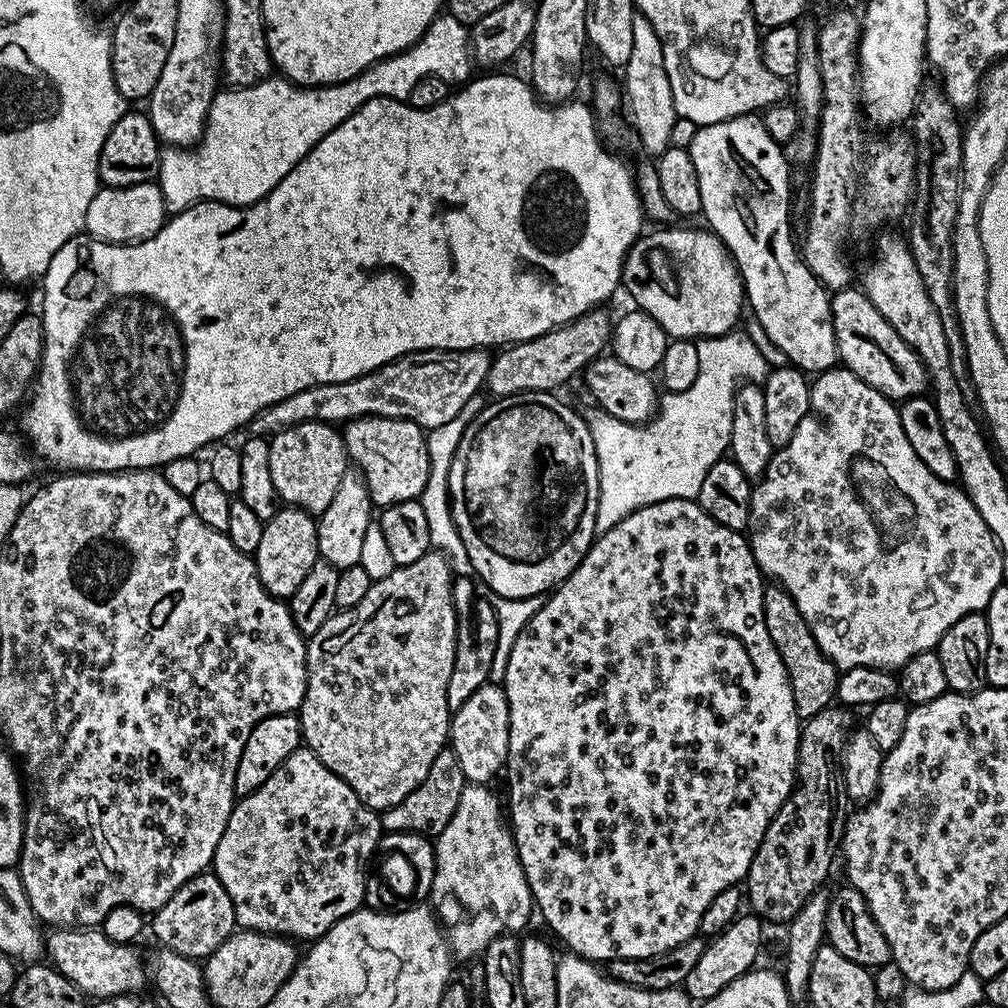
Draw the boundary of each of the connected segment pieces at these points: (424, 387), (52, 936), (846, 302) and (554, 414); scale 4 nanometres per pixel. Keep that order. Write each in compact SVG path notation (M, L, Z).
M467 348L457 352L411 352L409 356L399 356L397 360L391 360L378 370L362 374L350 382L330 382L310 386L310 390L298 390L298 394L290 394L290 398L274 402L274 406L254 414L246 428L251 435L268 438L284 428L293 428L295 424L302 422L323 420L325 424L340 426L347 421L357 420L360 416L389 416L399 420L412 420L425 430L437 428L442 426L442 422L450 422L450 418L454 418L454 414L458 414L462 406L466 406L468 399L485 387L491 365L492 356L482 348Z
M56 928L45 937L49 959L68 981L74 982L84 995L108 999L141 993L148 984L148 972L132 944L116 944L101 929Z
M849 286L833 291L832 325L836 335L836 354L839 363L849 368L854 375L862 378L874 390L888 397L893 402L903 402L921 395L929 387L928 373L924 371L924 363L918 354L902 338L898 338L898 330L878 314L874 302L863 290Z
M519 392L485 403L484 409L470 422L470 426L466 426L462 442L458 442L458 450L450 466L448 494L452 502L452 517L458 526L458 534L462 534L467 563L477 572L475 575L479 579L485 580L492 591L510 600L551 593L580 565L597 535L594 518L598 510L598 458L594 450L594 438L590 438L587 419L581 413L579 416L570 405L563 404L552 392Z

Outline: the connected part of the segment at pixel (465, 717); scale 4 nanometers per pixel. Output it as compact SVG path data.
M486 683L450 716L450 747L462 766L462 774L468 784L491 785L496 775L501 775L508 759L510 738L510 714L503 687Z

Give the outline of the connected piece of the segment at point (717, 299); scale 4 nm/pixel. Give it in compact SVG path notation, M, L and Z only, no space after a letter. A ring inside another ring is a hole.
M664 226L661 232L652 232L641 235L640 239L633 244L628 255L624 257L624 270L622 273L623 291L628 291L632 295L632 300L637 309L641 312L648 312L650 318L654 318L654 322L658 322L658 326L662 326L664 331L672 338L703 338L705 336L725 336L727 332L733 331L737 327L736 319L740 316L740 307L743 309L746 304L744 294L744 282L740 278L740 271L736 268L736 263L732 261L732 257L724 244L711 230L705 230L703 227L692 228L668 228L672 226Z

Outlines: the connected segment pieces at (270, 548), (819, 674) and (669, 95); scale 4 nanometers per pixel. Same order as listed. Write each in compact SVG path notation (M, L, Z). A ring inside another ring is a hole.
M291 506L281 507L265 523L262 542L258 542L254 559L256 573L265 590L277 598L292 597L294 590L302 586L306 574L310 574L310 566L314 566L318 559L318 538L313 513Z
M779 586L765 587L764 621L770 642L774 642L788 675L797 716L807 718L829 707L836 700L838 669L831 660L824 657L818 642L814 642L814 634L810 634L798 606L787 590Z
M639 14L634 18L634 47L630 50L630 62L623 65L622 72L624 72L622 88L626 93L626 108L630 113L630 123L636 130L639 147L645 148L649 152L645 152L649 157L660 156L673 143L672 131L675 130L676 124L678 125L676 103L662 58L662 42L658 42L654 26L650 26L647 18Z

